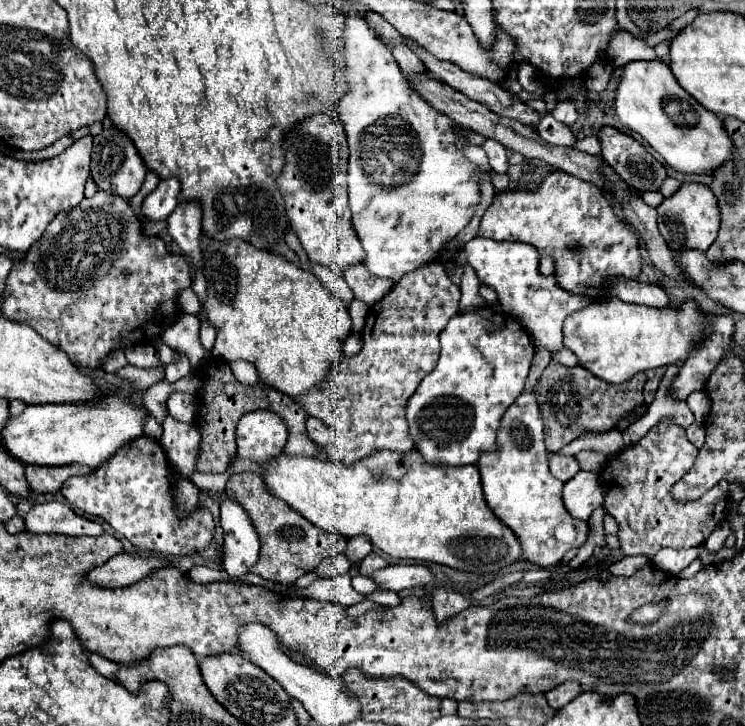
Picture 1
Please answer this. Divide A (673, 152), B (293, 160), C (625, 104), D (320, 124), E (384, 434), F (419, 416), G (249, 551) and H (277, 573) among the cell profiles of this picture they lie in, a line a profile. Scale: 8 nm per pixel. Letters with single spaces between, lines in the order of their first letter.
A C
B D
E
F
G
H

